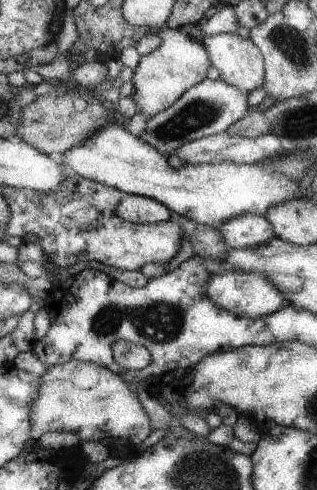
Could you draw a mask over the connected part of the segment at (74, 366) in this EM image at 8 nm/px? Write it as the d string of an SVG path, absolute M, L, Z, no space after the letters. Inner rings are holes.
M72 360L49 366L39 378L38 393L29 405L33 442L47 431L68 431L78 435L80 444L120 439L136 445L153 431L138 396L129 388L131 383L104 366Z

